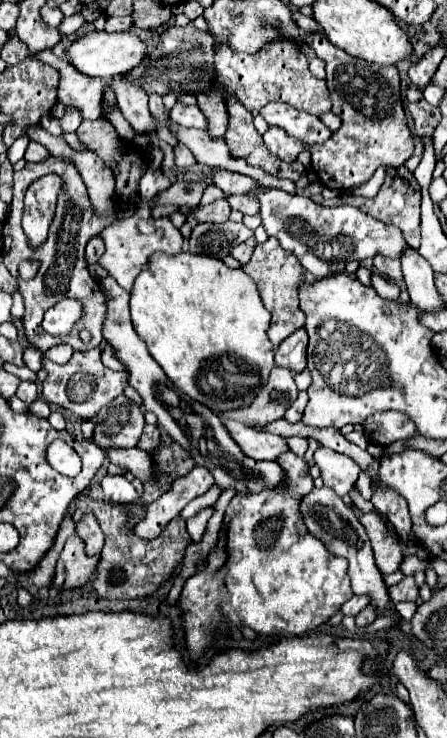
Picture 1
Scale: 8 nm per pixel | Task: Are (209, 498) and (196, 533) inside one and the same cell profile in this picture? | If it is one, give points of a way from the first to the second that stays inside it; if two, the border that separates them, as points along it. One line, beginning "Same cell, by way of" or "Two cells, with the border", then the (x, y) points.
Two cells, with the border (185, 519), (196, 516), (196, 514), (199, 514), (202, 510), (205, 510), (206, 508), (213, 507)

